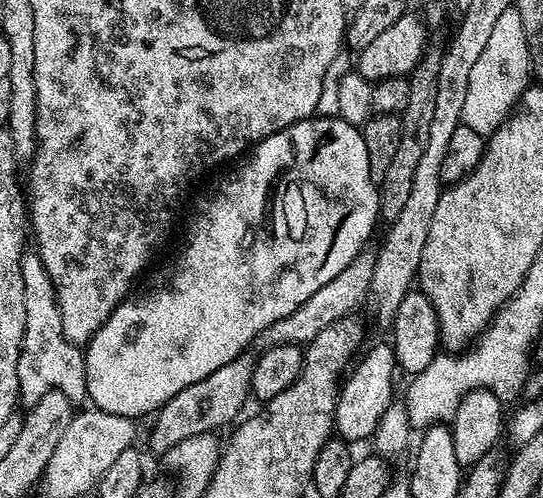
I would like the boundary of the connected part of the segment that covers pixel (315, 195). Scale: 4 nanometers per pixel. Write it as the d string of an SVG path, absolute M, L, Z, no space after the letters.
M314 114L309 119L295 122L291 127L279 130L252 145L241 162L238 168L231 169L226 176L219 177L214 184L207 185L198 194L197 201L189 212L189 221L185 224L185 245L178 250L169 273L154 288L122 300L121 305L111 314L111 318L107 318L107 322L103 322L103 326L89 340L84 349L85 390L88 399L90 401L93 399L91 404L94 409L132 418L140 418L144 412L156 413L184 387L207 378L219 367L226 366L235 357L242 355L247 349L245 347L249 343L252 345L265 328L271 326L277 319L291 315L301 303L314 294L315 290L327 285L331 278L335 278L368 245L365 243L368 242L373 227L379 224L379 188L371 178L371 170L367 166L367 146L363 142L358 125L349 124L338 115Z

